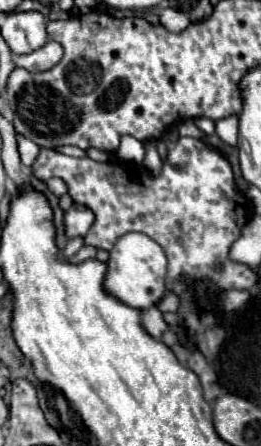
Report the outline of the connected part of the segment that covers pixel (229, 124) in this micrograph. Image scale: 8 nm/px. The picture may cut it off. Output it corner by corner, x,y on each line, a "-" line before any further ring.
231,115
221,121
217,121
217,135
227,143
227,145
237,145
237,127
239,127
239,117

